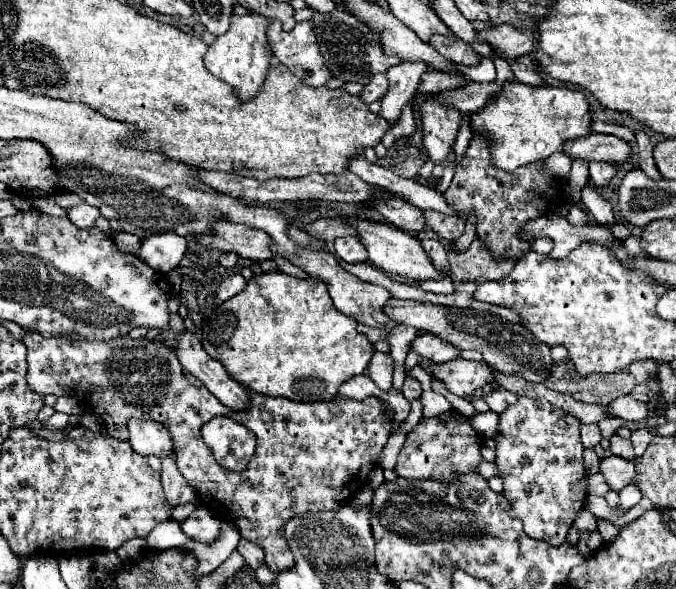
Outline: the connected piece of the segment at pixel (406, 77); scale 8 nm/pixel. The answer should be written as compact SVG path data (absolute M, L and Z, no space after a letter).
M400 63L400 65L388 69L386 71L388 91L382 97L382 107L380 107L378 115L394 125L402 113L402 107L412 101L420 75L426 71L428 71L428 67L420 65L420 63Z

